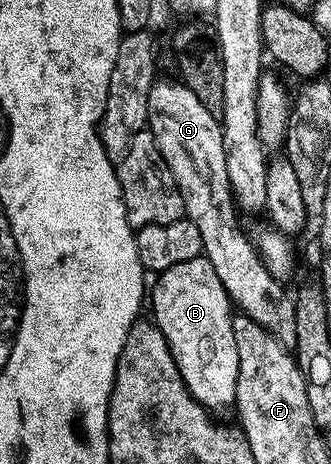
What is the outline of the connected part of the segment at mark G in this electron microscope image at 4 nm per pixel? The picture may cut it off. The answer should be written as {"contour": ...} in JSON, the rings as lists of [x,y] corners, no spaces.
{"contour":[[[170,77],[159,78],[151,85],[148,93],[148,129],[176,181],[176,185],[182,194],[185,218],[190,219],[196,229],[200,229],[202,238],[202,254],[208,261],[212,261],[212,269],[216,269],[216,277],[224,285],[224,289],[230,294],[231,304],[236,305],[241,314],[246,315],[260,329],[268,329],[288,349],[296,345],[296,305],[295,296],[286,292],[283,280],[272,277],[264,265],[264,261],[258,256],[258,248],[246,237],[238,225],[239,210],[234,202],[234,194],[230,192],[230,182],[228,181],[228,165],[226,164],[226,154],[224,153],[224,141],[222,140],[222,125],[219,116],[208,113],[204,109],[204,104],[200,102],[200,97],[192,93],[185,83],[175,81]]]}

